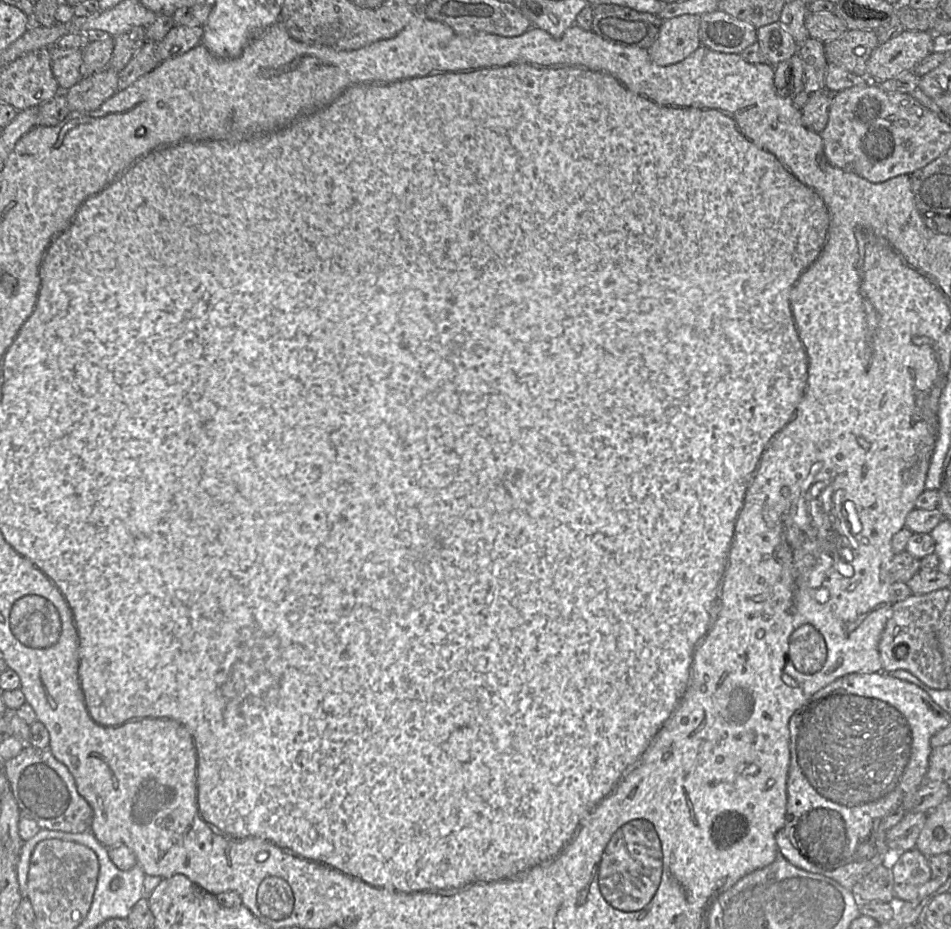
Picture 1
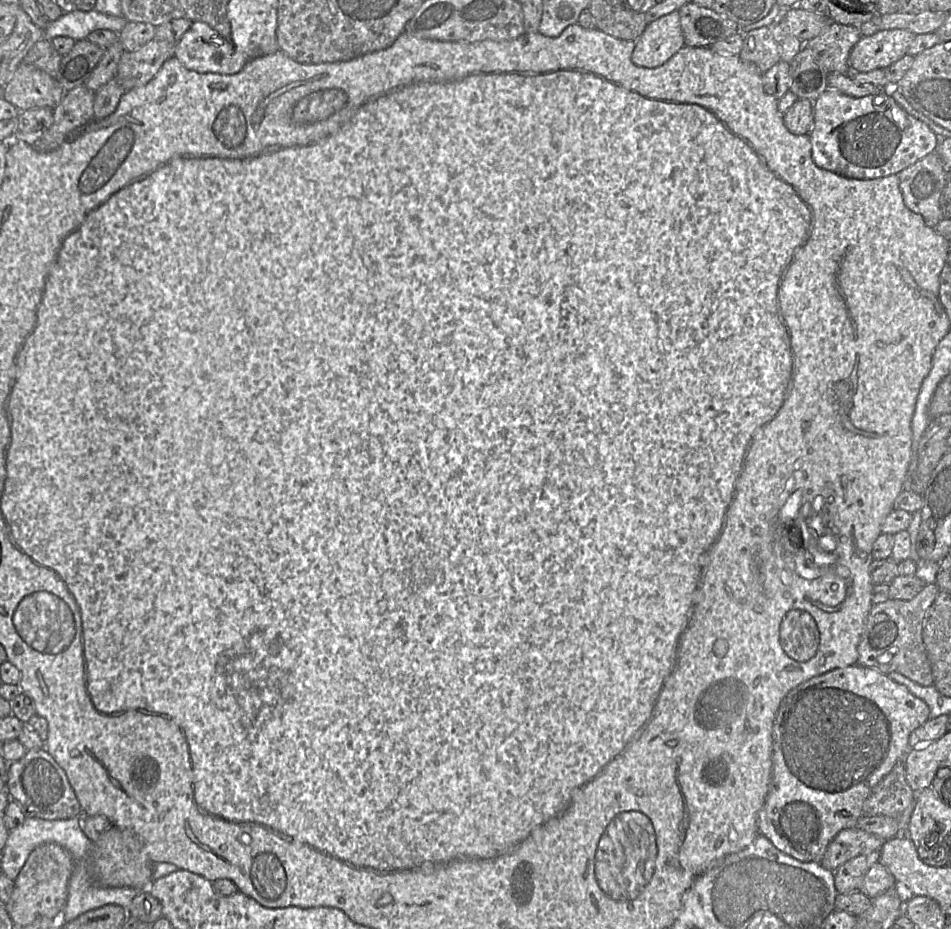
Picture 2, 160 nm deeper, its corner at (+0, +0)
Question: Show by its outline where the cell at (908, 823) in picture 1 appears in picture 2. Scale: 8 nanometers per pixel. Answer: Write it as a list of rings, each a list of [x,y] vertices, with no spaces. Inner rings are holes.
[[[847,828],[841,830],[829,843],[820,864],[835,871],[847,861],[873,851],[879,851],[885,840],[865,831]]]

